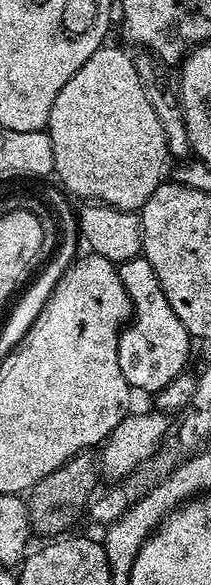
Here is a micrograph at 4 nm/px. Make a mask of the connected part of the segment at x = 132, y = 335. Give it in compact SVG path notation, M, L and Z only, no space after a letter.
M146 257L128 259L118 266L118 274L132 310L128 324L118 334L120 371L131 390L143 389L150 395L156 395L187 368L192 338L184 323L180 323L180 315L172 311L168 295L164 295L160 279L156 279L156 271L152 271L152 263L148 263Z

